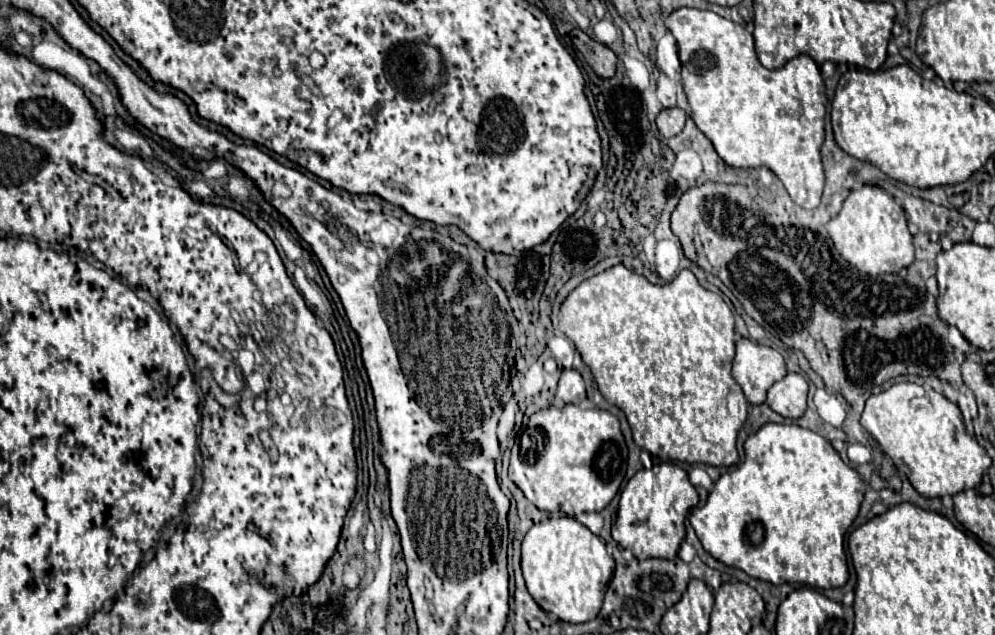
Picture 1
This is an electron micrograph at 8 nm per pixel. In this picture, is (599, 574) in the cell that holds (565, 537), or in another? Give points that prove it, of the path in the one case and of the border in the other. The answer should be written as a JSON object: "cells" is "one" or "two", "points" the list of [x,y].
{"cells":"one","points":[[584,555]]}

